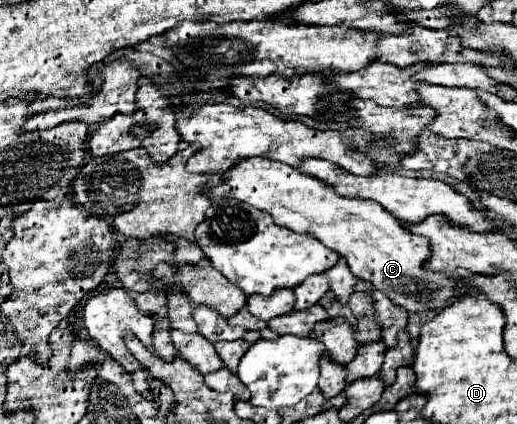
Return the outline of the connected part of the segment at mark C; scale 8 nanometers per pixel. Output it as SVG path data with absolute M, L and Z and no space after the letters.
M245 158L223 172L219 186L205 188L203 192L211 200L237 198L259 210L267 210L279 226L315 236L327 248L343 256L355 276L369 280L391 302L409 312L445 308L451 304L447 300L457 298L457 290L453 286L447 284L443 290L437 290L441 276L437 278L421 268L421 264L429 258L427 238L407 232L397 218L393 218L393 214L377 202L341 196L331 184L303 174L289 164L279 164L267 158Z

